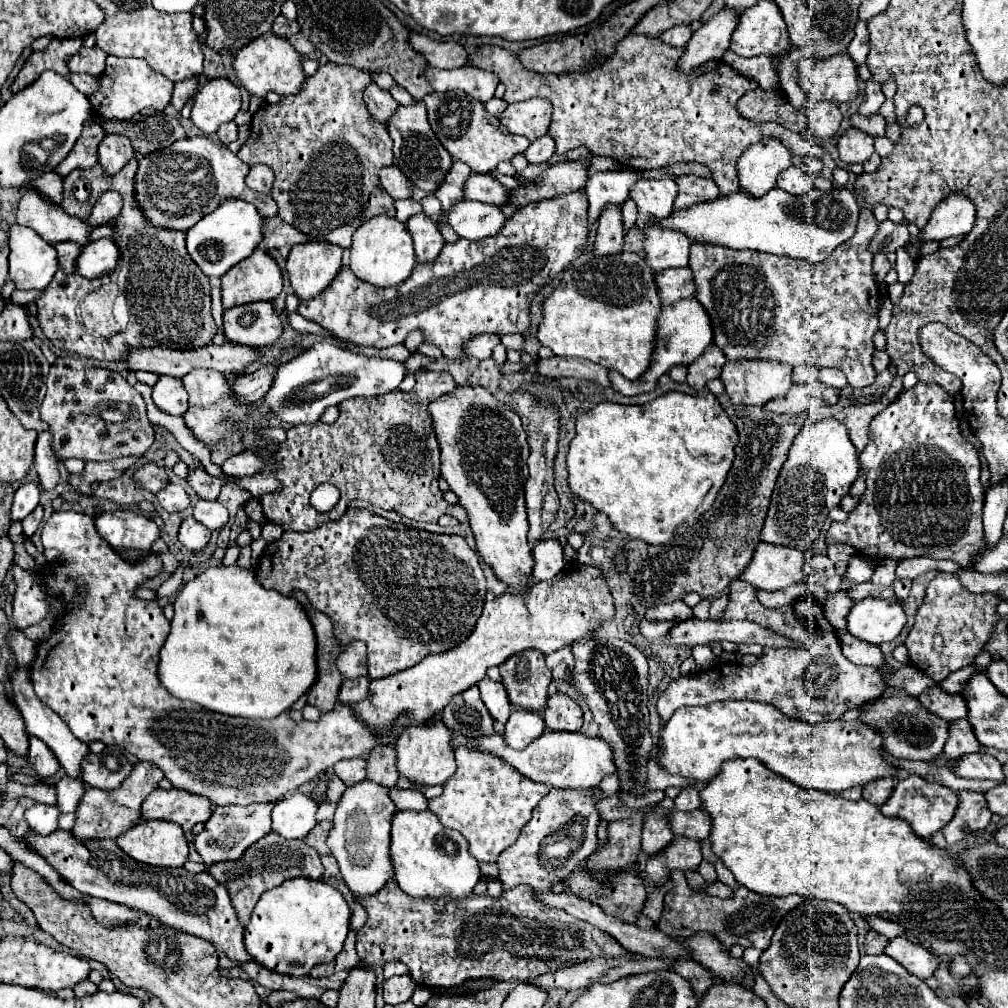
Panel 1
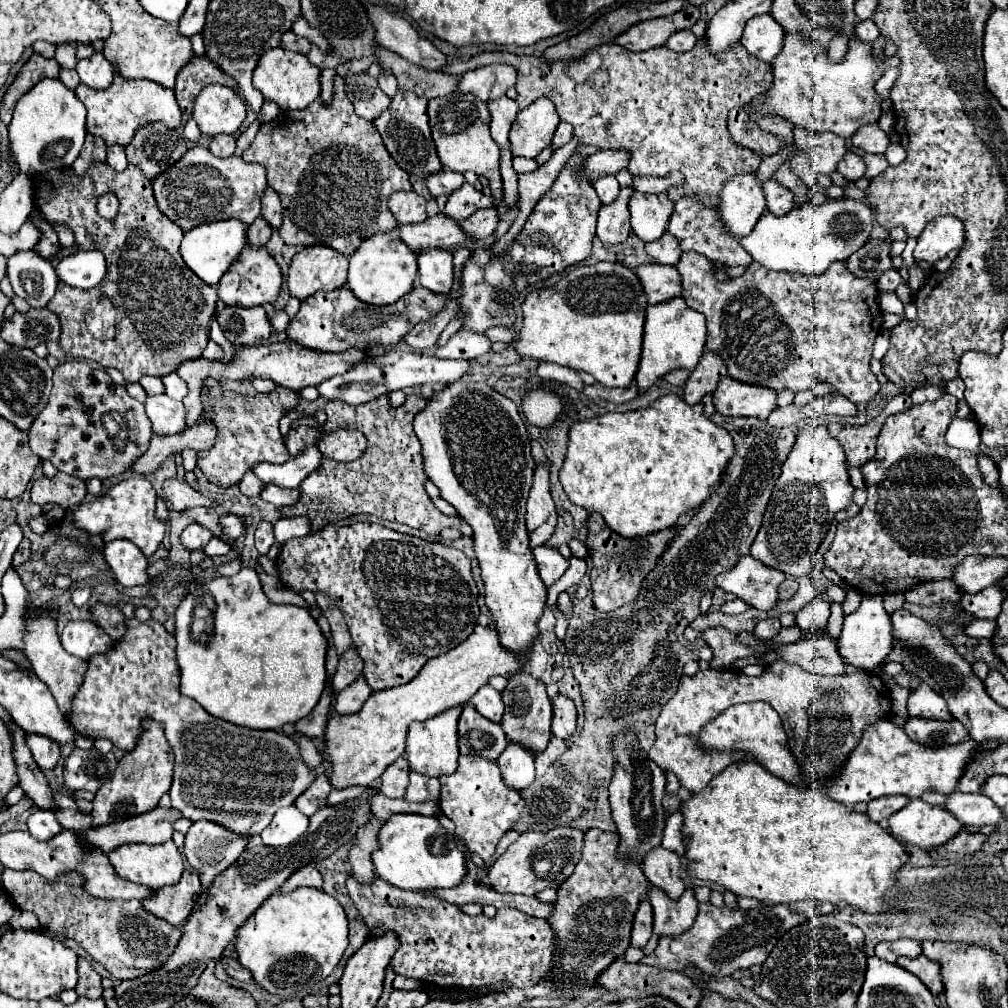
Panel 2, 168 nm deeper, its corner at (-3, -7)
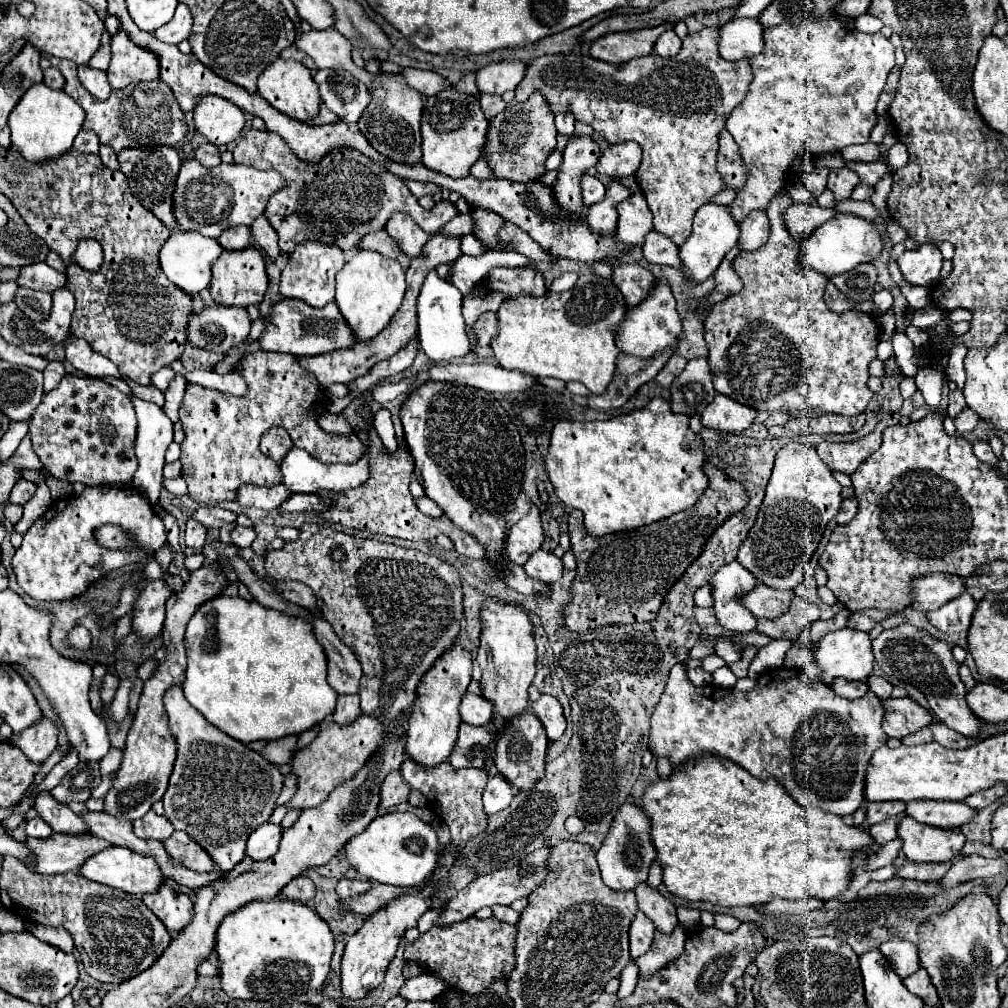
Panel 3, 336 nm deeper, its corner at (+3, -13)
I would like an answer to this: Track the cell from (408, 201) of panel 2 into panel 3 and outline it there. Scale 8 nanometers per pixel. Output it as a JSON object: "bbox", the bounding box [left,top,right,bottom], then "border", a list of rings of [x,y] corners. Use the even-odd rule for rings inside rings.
{"bbox":[385,213,429,257],"border":[[[395,213],[387,221],[385,231],[399,243],[403,253],[407,253],[409,257],[417,257],[429,239],[429,233],[419,229],[419,225],[407,213]]]}

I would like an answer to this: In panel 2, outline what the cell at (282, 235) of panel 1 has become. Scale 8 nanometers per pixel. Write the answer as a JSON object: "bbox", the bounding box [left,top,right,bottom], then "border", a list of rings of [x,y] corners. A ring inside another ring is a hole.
{"bbox":[247,217,273,247],"border":[[[257,217],[249,227],[247,227],[247,237],[249,237],[249,245],[253,247],[265,247],[265,243],[269,241],[273,229],[269,227],[269,223],[265,223],[263,217]]]}

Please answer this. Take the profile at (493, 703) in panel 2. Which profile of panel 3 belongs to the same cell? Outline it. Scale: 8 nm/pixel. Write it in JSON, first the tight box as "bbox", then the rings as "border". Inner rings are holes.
{"bbox":[459,693,493,727],"border":[[[465,693],[459,711],[461,711],[461,719],[475,727],[489,727],[493,721],[493,703],[483,695]]]}

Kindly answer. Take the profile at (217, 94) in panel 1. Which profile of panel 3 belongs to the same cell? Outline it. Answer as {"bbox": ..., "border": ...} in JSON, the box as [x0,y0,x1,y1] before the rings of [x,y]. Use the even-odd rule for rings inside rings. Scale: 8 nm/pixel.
{"bbox":[193,95,245,145],"border":[[[205,95],[193,109],[195,129],[215,145],[227,145],[239,137],[245,127],[245,117],[231,101]]]}

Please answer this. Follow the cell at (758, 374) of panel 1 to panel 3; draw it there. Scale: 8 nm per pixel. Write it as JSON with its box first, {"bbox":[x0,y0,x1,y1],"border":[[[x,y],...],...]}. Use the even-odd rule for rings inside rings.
{"bbox":[701,393,757,433],"border":[[[717,393],[713,403],[709,403],[701,413],[701,423],[703,427],[709,427],[709,429],[741,433],[753,425],[755,415],[757,415],[757,409],[741,405],[731,397]]]}

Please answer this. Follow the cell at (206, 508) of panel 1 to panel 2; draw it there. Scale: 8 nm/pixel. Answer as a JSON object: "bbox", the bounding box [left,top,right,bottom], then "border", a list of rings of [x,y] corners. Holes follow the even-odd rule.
{"bbox":[221,515,243,539],"border":[[[223,515],[221,517],[221,529],[227,537],[231,539],[237,539],[241,533],[243,533],[243,521],[237,517],[237,515]]]}

